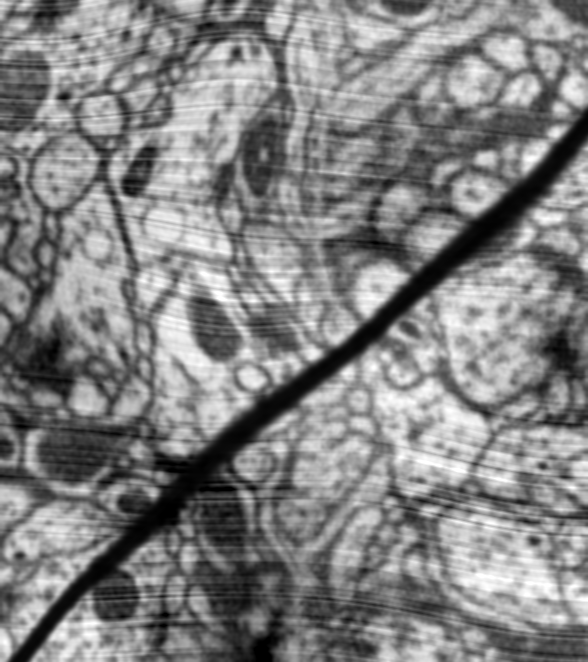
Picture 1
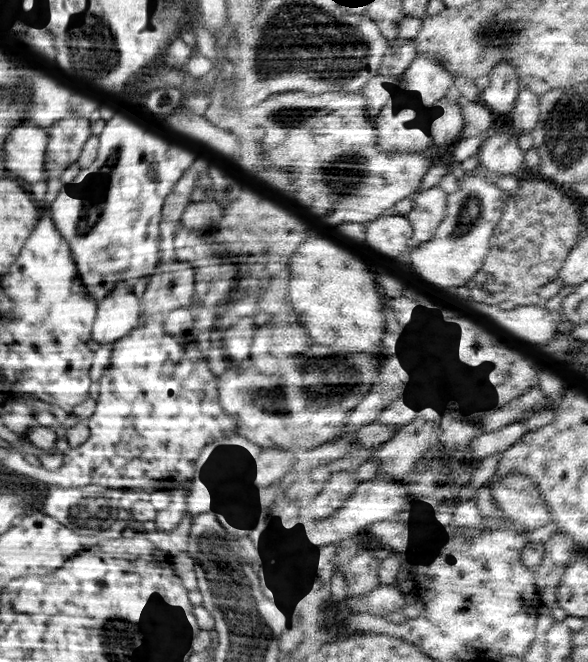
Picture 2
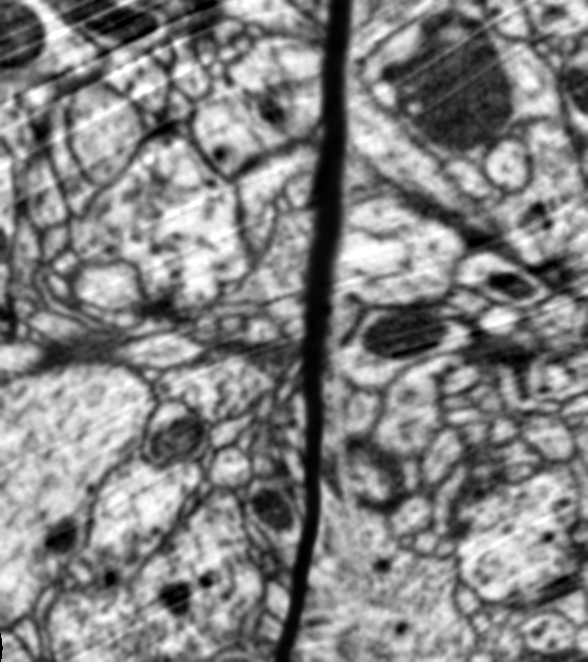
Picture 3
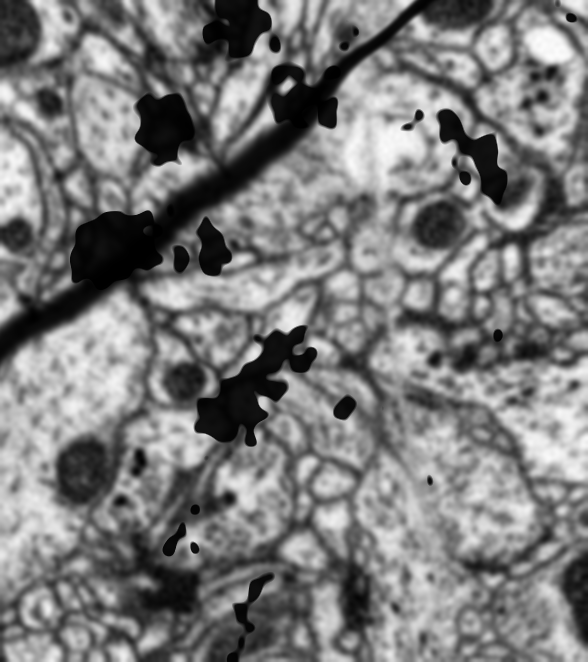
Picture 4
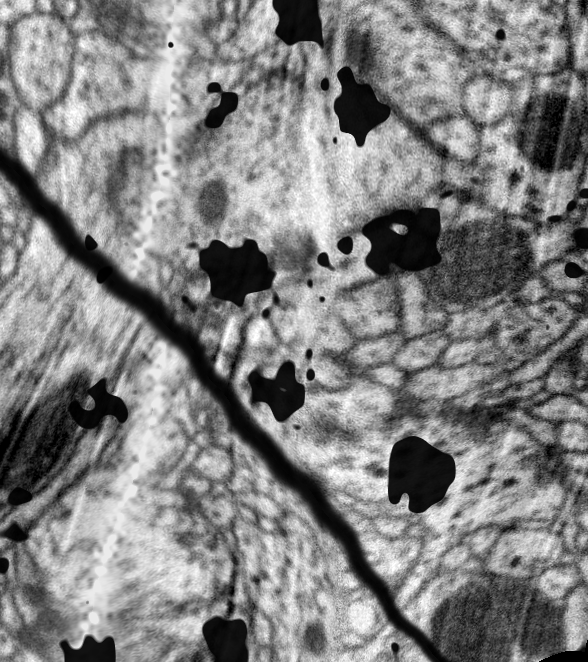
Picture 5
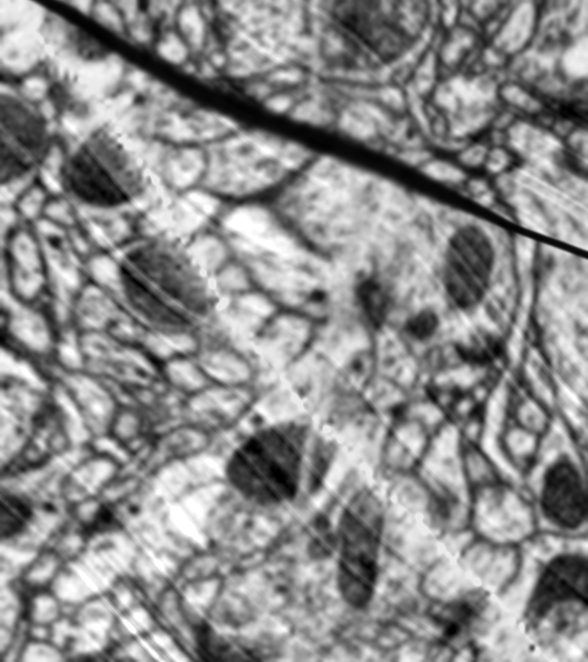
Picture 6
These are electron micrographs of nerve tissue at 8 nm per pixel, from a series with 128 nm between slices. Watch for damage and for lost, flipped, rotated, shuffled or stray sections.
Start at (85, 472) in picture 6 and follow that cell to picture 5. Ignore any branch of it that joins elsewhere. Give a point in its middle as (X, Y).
(577, 438)

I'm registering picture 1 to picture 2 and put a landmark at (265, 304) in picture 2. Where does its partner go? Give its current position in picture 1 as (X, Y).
(319, 305)

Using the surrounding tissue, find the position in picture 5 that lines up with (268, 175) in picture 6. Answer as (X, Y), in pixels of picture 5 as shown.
(398, 100)

